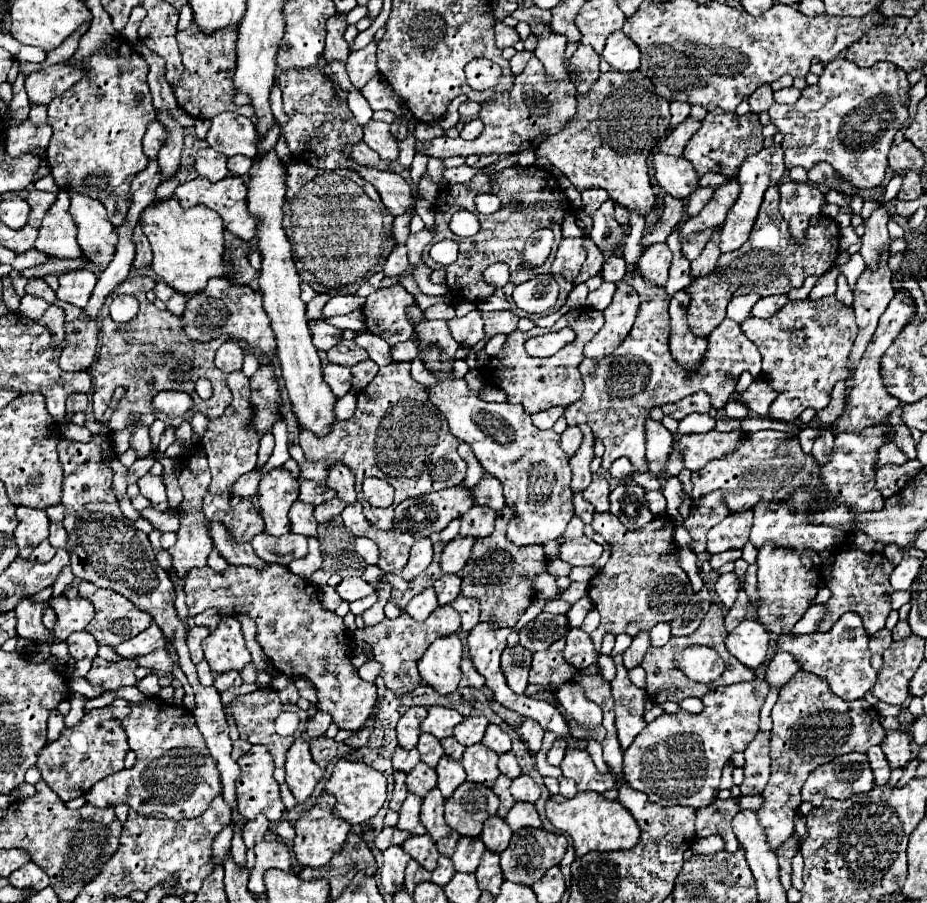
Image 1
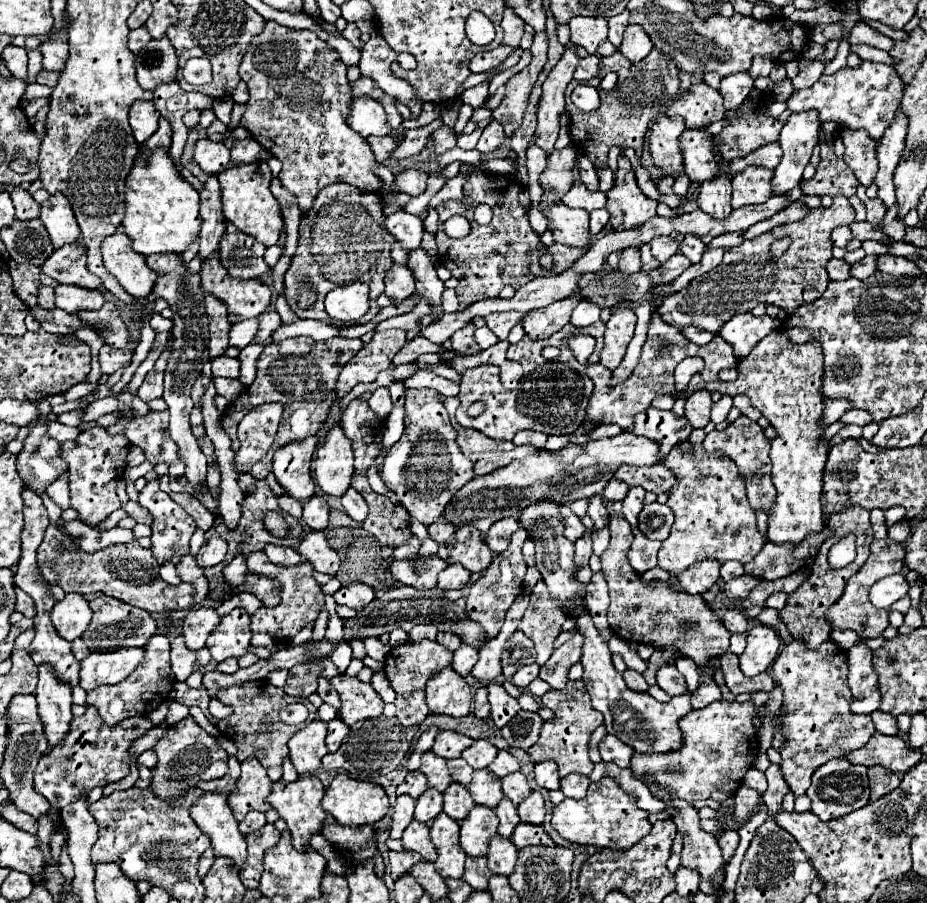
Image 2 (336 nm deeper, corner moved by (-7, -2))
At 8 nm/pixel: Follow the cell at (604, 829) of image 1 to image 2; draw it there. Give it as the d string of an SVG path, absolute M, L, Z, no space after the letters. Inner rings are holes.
M602 779L600 783L590 783L588 795L580 801L564 799L552 811L552 827L562 839L578 845L592 845L598 849L628 849L650 833L648 813L636 805L632 795L624 795L614 779Z

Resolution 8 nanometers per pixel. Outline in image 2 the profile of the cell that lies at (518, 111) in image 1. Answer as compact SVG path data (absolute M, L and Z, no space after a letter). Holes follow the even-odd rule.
M386 135L386 137L368 137L368 143L370 143L378 163L384 163L392 155L392 151L398 147L398 139L392 137L392 135Z

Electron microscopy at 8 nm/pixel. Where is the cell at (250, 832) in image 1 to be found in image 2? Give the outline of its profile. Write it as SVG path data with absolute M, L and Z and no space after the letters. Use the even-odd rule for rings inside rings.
M252 811L252 813L246 815L246 819L240 821L240 833L242 833L242 835L248 835L248 833L252 833L252 831L262 829L264 825L266 825L266 815L260 813L260 811Z

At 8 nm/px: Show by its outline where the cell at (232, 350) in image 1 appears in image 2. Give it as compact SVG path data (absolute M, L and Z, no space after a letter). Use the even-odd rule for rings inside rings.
M220 355L212 361L212 375L214 377L232 377L236 379L240 375L240 359L238 357L228 357Z

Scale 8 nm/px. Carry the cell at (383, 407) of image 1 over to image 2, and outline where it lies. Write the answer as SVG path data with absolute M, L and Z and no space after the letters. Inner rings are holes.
M406 389L404 413L404 435L388 449L386 457L382 459L380 477L410 511L410 515L428 527L440 517L444 505L454 497L454 493L474 479L472 461L464 457L456 443L456 429L448 419L442 395L438 391Z

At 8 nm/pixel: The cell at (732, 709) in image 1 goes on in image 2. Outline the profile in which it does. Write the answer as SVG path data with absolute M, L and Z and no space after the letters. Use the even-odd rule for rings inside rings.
M714 701L704 709L692 709L680 719L682 747L668 753L634 753L630 769L634 779L650 779L654 785L670 789L688 803L700 799L726 801L740 787L746 771L756 759L756 729L752 725L754 703Z

